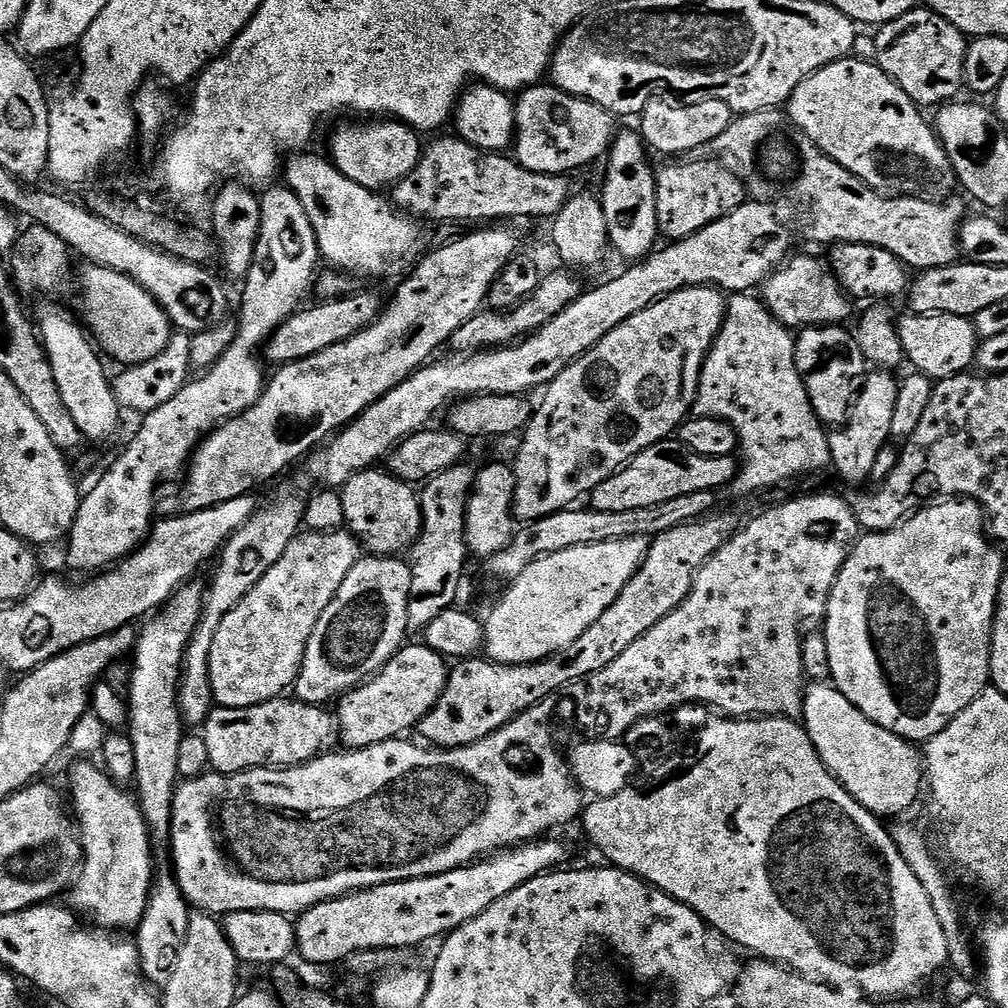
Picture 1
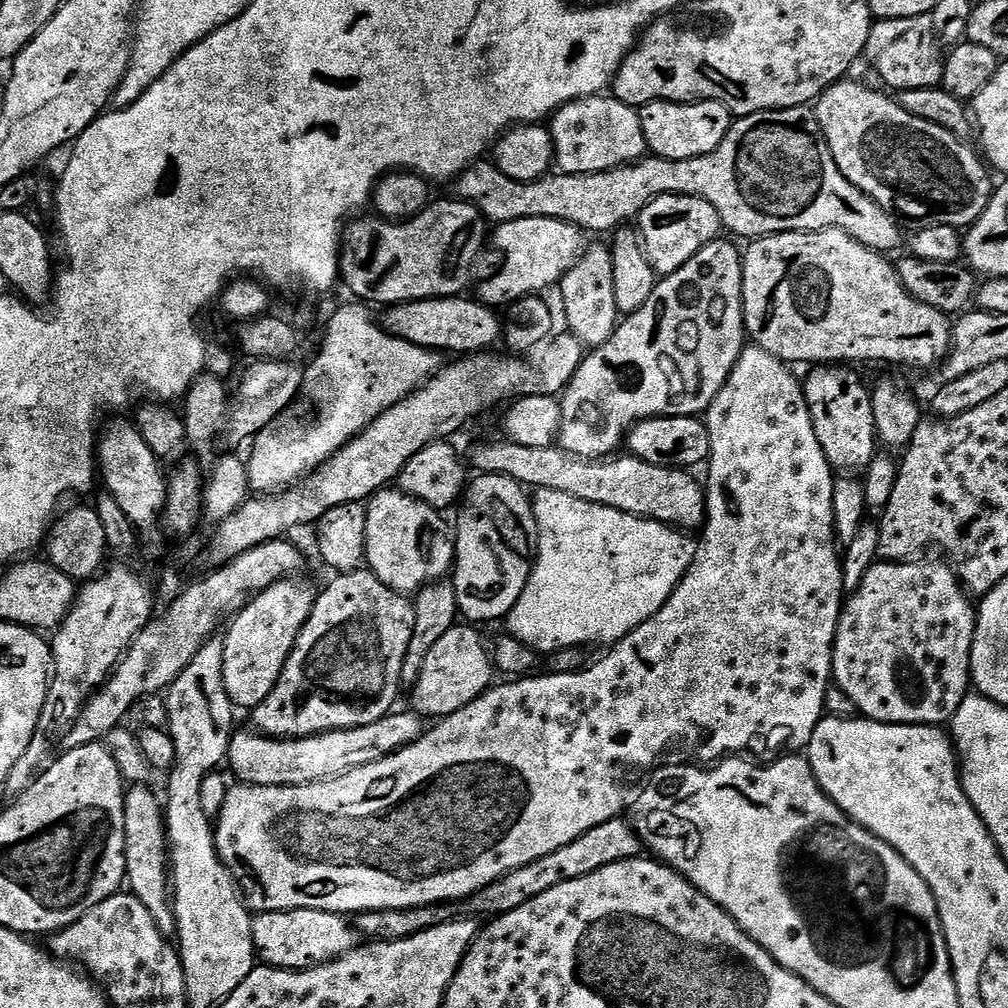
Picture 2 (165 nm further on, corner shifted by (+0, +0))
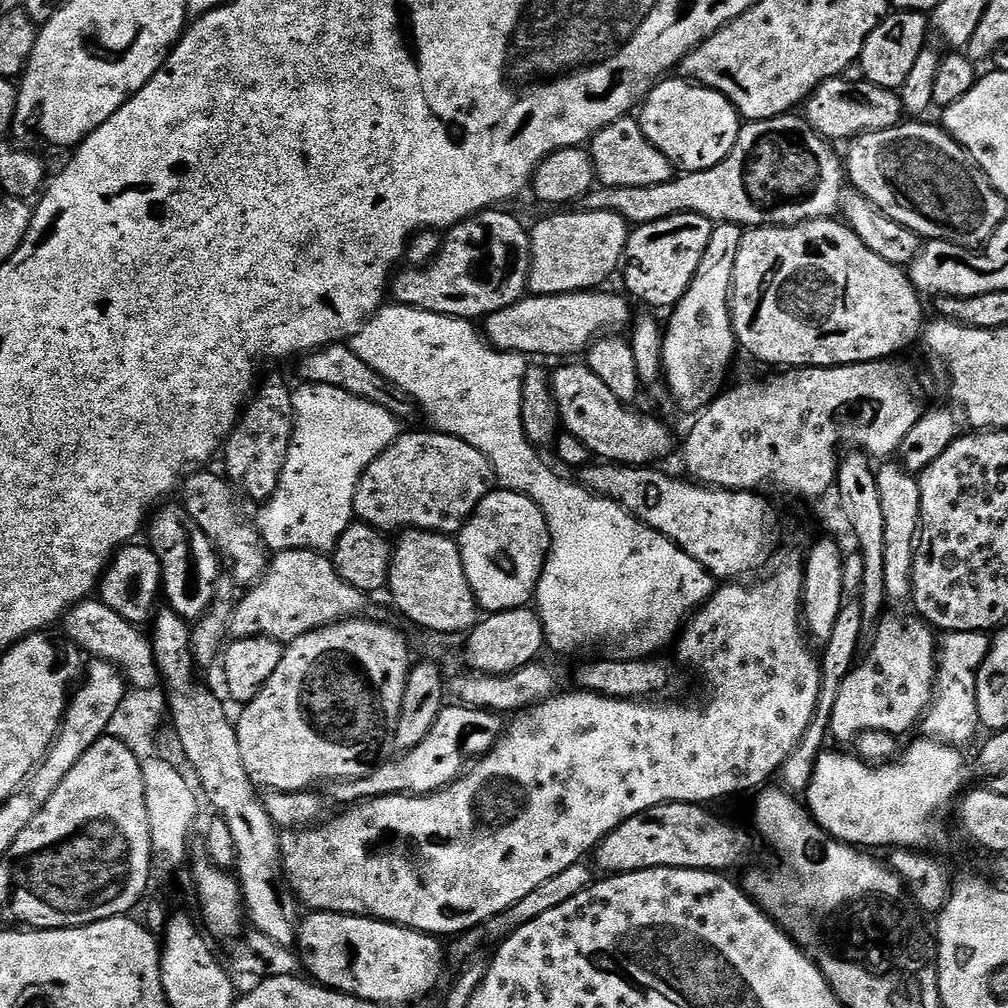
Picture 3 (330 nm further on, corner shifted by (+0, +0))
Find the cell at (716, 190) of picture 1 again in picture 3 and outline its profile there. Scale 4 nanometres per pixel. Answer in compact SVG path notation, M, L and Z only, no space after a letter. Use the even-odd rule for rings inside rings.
M675 212L673 216L667 216L658 222L633 227L628 233L622 261L624 284L628 287L629 292L627 295L629 297L637 296L642 303L649 304L652 308L668 310L675 306L686 294L686 290L698 270L698 262L702 260L702 254L706 254L706 246L712 237L713 227L713 221L697 212Z

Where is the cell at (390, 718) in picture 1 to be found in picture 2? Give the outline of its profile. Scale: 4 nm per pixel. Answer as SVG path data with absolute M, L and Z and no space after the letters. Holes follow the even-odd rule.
M457 626L446 630L442 638L430 649L430 654L422 662L420 675L415 677L412 688L412 704L421 717L443 718L462 710L470 702L484 695L493 687L494 656L484 645L477 629L472 626ZM476 631L476 632L475 632Z

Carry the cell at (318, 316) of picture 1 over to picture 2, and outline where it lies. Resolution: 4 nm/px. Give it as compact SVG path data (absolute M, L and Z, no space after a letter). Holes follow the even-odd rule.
M463 295L447 296L437 300L415 300L409 304L393 304L382 319L384 331L392 336L400 336L411 344L417 344L419 348L430 348L444 352L460 352L456 354L480 354L491 346L495 340L502 336L502 320L495 316L493 309L479 299L464 300Z

